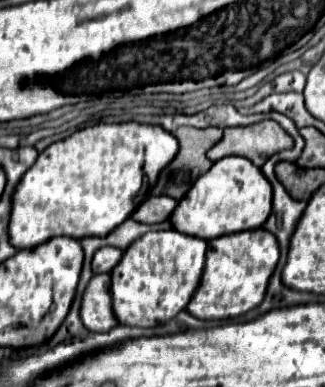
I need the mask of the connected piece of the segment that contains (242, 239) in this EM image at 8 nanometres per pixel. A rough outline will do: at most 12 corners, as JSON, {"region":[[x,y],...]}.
{"region":[[266,229],[208,243],[186,311],[232,319],[258,307],[280,259]]}

